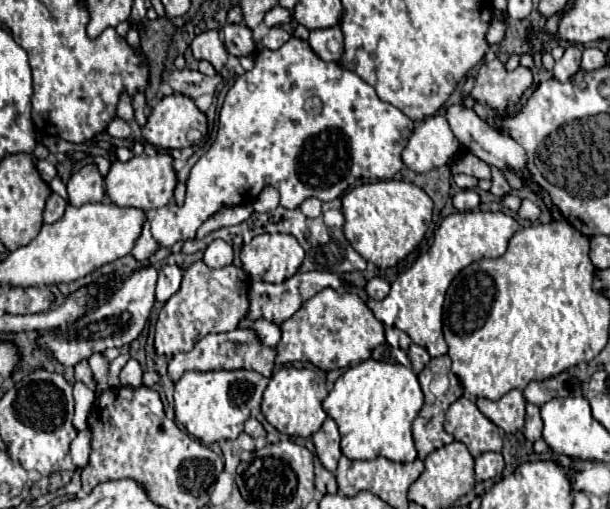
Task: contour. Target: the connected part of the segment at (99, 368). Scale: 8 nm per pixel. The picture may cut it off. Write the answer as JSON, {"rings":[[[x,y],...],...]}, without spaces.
{"rings":[[[95,353],[89,357],[89,365],[93,369],[95,381],[97,381],[97,395],[105,389],[109,389],[107,385],[107,373],[109,373],[109,359],[103,353]]]}

